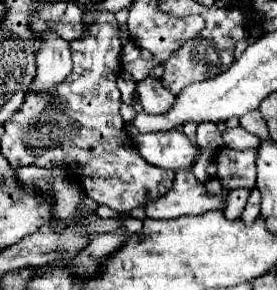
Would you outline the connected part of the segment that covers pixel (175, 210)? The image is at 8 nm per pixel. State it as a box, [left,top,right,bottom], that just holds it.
[145,169,221,219]

